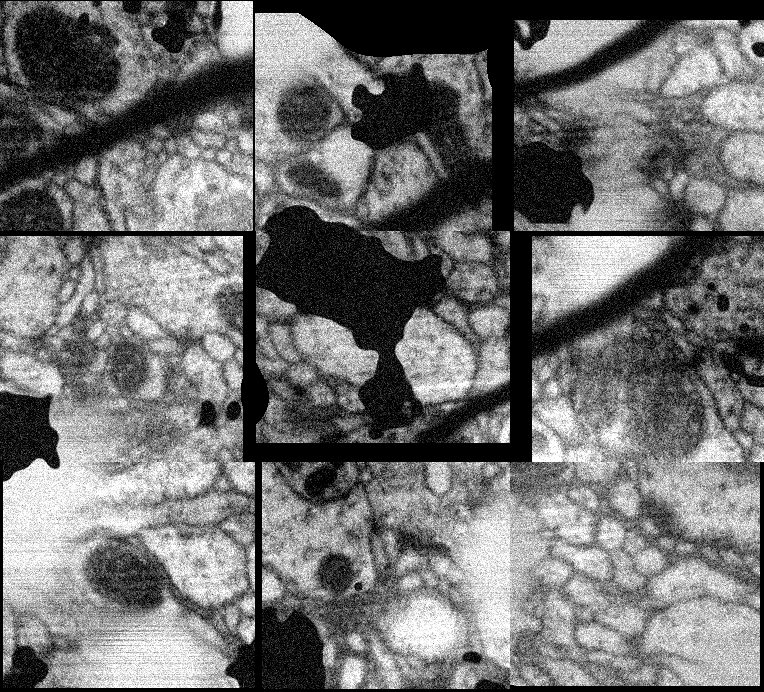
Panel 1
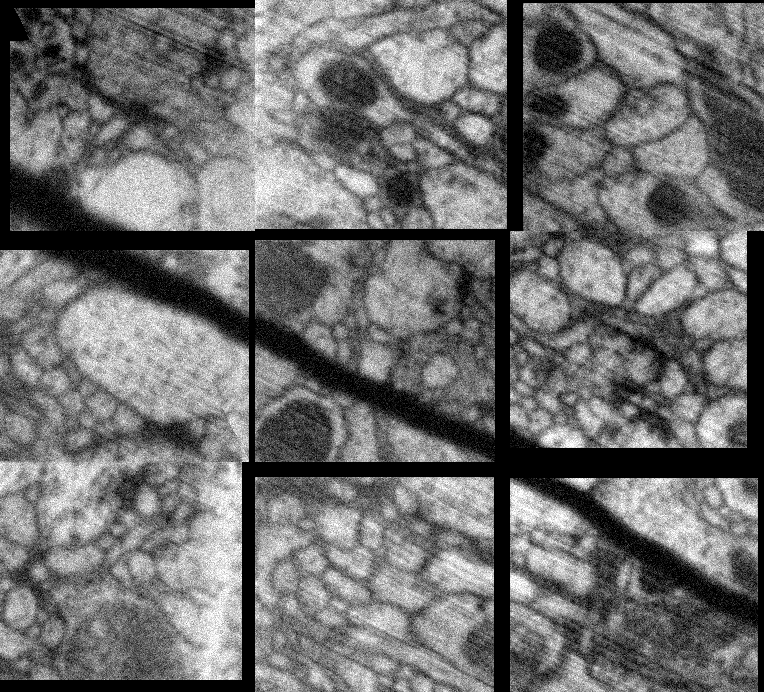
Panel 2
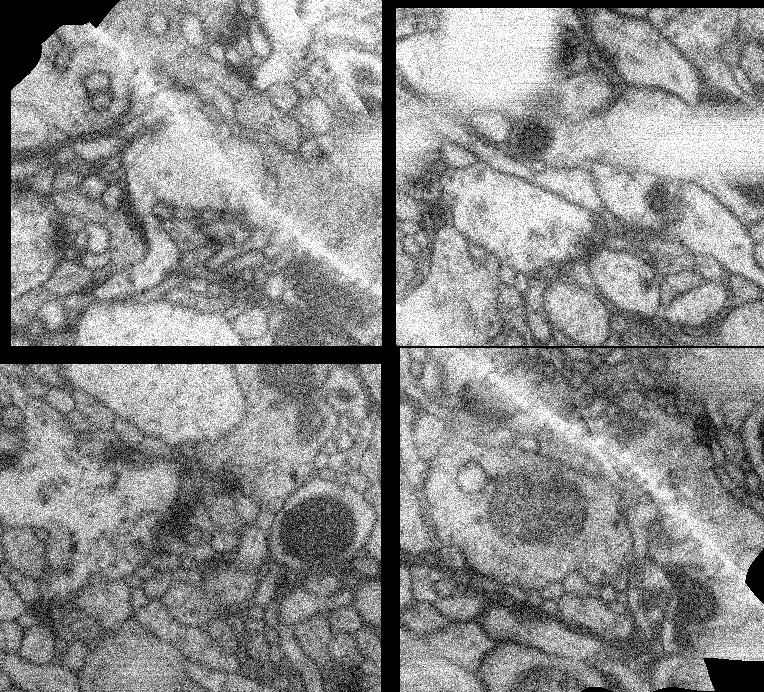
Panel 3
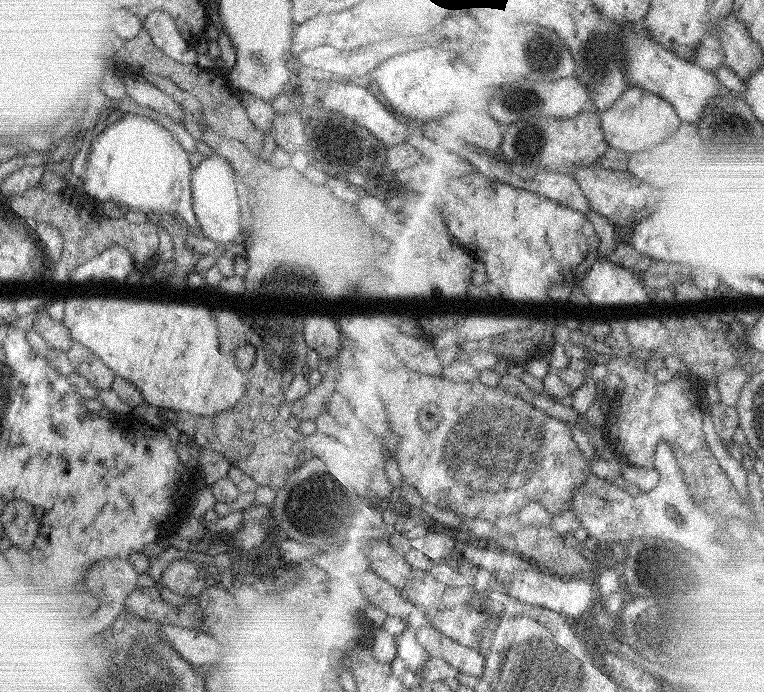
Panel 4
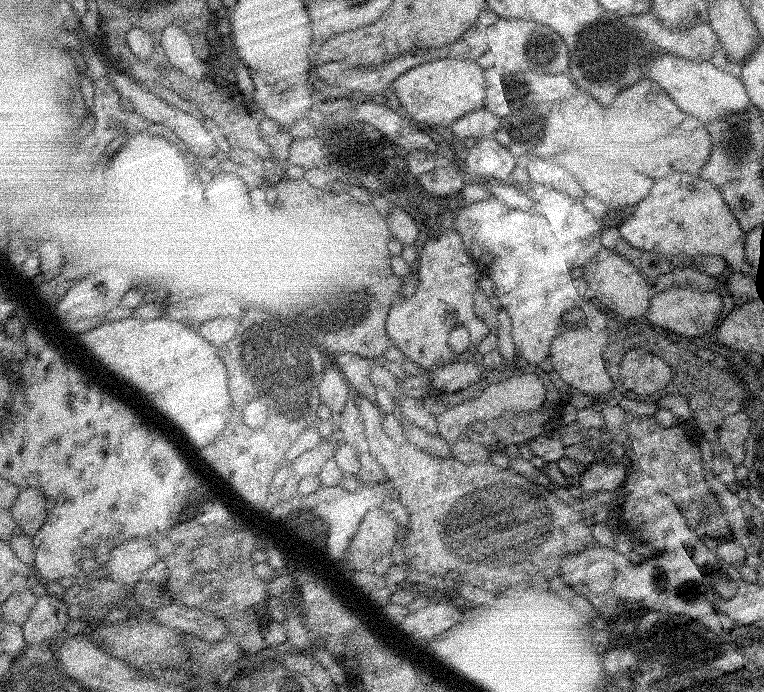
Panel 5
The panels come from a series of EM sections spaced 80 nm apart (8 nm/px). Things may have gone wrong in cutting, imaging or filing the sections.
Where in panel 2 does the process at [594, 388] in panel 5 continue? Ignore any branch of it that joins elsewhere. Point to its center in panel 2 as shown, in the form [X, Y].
[539, 304]

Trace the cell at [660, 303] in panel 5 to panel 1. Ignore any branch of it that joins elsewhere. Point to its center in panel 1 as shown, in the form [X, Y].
[701, 70]

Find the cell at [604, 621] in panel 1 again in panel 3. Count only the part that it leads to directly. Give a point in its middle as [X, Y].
[450, 678]

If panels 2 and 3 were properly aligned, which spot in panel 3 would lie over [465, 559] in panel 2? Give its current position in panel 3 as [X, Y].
[508, 613]

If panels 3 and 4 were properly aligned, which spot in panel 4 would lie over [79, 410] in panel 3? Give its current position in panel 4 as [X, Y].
[77, 372]

